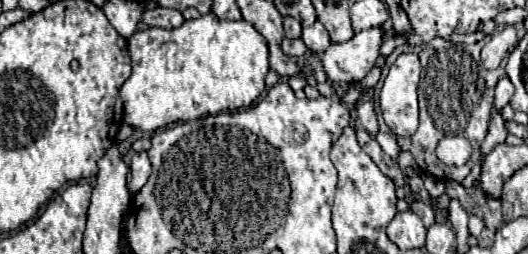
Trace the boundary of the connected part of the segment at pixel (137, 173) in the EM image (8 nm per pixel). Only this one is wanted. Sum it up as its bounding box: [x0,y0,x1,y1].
[128,152,152,196]

